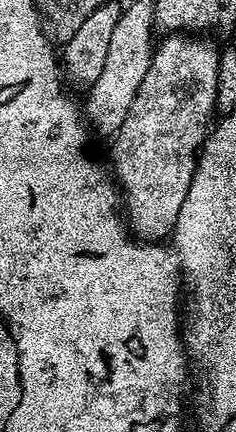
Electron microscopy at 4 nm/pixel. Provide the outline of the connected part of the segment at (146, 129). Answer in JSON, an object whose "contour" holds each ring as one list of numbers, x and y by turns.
{"contour":[[177,32,165,36,161,43,159,41,156,43,152,51,150,68,147,69,143,82,135,92,127,118,111,138,113,143,111,174,123,195,123,214,130,231,143,242,156,243,172,235,173,225,177,223,179,216,179,208,183,208,183,200,187,200,187,188,191,188,191,180,197,171,201,147,204,146,211,130,211,123,214,121,213,110,218,109,219,50,197,38,200,37,186,36]]}

